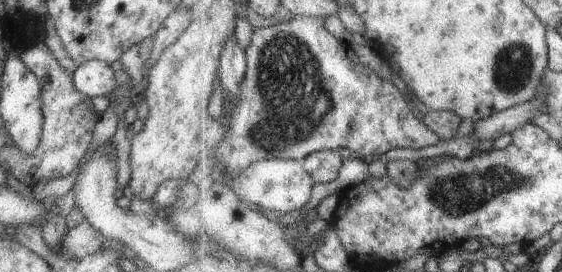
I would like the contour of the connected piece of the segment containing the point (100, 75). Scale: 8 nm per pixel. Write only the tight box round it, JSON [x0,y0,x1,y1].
[71,60,116,98]

